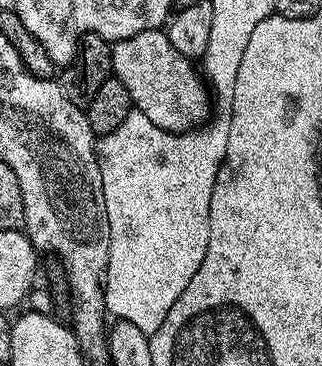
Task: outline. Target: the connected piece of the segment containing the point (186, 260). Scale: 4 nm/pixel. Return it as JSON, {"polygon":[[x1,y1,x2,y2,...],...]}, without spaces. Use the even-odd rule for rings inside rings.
{"polygon":[[134,109,129,113,129,117,125,117,125,121,121,121,121,125,117,125,117,129,113,129,113,133,102,136,98,140,95,156,99,158,101,189,105,193,105,213,109,217,109,233,111,234,107,274,103,281,103,306,108,316,129,321,129,325,135,325,137,329,141,329,141,333,150,337,161,325,161,321,165,321,169,309,173,309,173,301,177,301,177,297,185,293,185,285,189,285,193,273,201,269,201,261,205,261,205,249,209,249,209,201,213,197,213,185,217,181,219,166,223,163,228,145,229,125,226,118,221,117,216,123,208,122,194,131,166,131,153,125,153,121,145,117,145,113]]}

